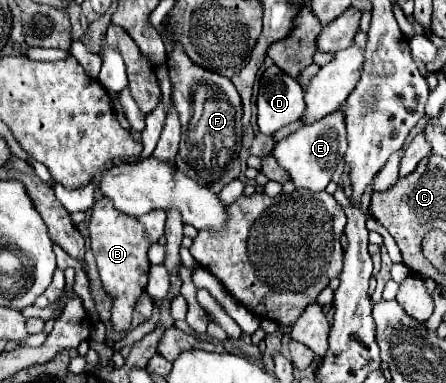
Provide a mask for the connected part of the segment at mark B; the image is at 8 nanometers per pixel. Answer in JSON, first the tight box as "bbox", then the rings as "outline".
{"bbox":[88,197,150,333],"outline":[[[104,197],[94,203],[90,211],[90,223],[88,223],[88,235],[92,243],[92,253],[98,265],[98,273],[104,285],[104,291],[112,299],[112,317],[110,325],[118,333],[126,333],[130,329],[132,313],[134,313],[134,303],[144,291],[148,283],[148,271],[150,263],[146,257],[146,251],[150,243],[140,235],[140,223],[136,217],[120,213],[112,199]]]}

